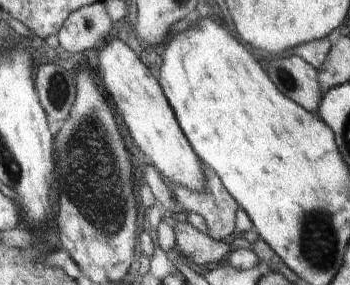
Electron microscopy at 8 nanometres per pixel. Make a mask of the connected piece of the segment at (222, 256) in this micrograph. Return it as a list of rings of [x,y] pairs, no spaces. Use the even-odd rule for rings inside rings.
[[[178,221],[172,231],[174,231],[174,239],[176,239],[176,251],[180,253],[180,257],[194,261],[198,267],[206,267],[208,263],[220,265],[234,251],[232,245],[214,241],[208,235],[198,233],[186,221]]]

